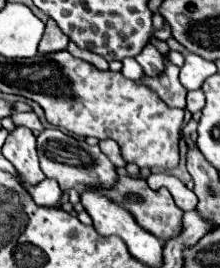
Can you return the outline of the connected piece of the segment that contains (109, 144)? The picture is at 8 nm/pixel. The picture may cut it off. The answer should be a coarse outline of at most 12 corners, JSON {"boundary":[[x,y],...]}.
{"boundary":[[112,139],[101,140],[100,149],[116,163],[126,167],[120,147]]}

